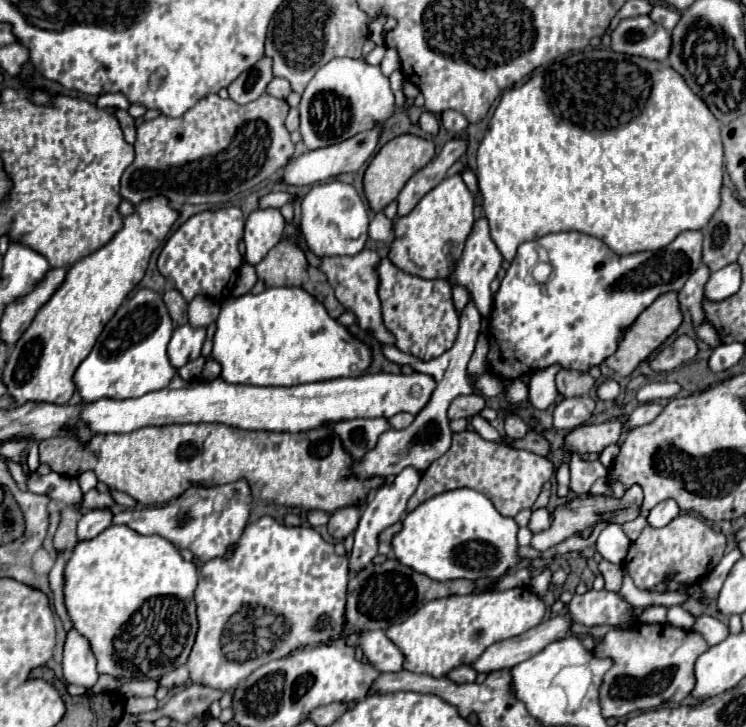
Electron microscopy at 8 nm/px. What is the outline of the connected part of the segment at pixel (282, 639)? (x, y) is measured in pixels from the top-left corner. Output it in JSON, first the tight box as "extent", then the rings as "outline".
{"extent":[186,517,400,691],"outline":[[[262,517],[258,523],[250,523],[240,537],[238,549],[230,559],[212,559],[200,567],[198,587],[194,591],[194,599],[198,605],[198,633],[186,661],[192,683],[206,685],[218,691],[228,691],[244,681],[254,669],[274,659],[282,659],[294,649],[314,647],[318,643],[326,643],[328,639],[344,639],[348,647],[360,647],[368,663],[374,665],[380,673],[400,671],[400,649],[386,637],[384,631],[354,631],[342,637],[346,629],[344,609],[348,579],[348,557],[336,555],[334,545],[324,541],[322,535],[316,533],[312,527],[286,527],[272,517]]]}

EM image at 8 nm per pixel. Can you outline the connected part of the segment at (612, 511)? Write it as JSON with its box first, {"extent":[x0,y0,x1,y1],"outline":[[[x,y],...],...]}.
{"extent":[530,487,642,551],"outline":[[[632,487],[624,493],[622,499],[610,499],[610,497],[604,497],[604,495],[586,495],[586,497],[578,497],[562,507],[558,507],[554,511],[554,521],[550,525],[550,529],[546,531],[540,531],[538,537],[532,537],[530,545],[538,551],[548,551],[550,547],[562,543],[564,539],[588,529],[588,527],[594,527],[598,521],[610,521],[610,523],[618,523],[618,525],[624,525],[632,519],[636,519],[636,515],[640,513],[640,505],[642,505],[642,491],[640,487]]]}

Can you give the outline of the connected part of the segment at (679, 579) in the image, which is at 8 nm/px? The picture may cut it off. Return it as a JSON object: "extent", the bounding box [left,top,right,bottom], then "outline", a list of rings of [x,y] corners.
{"extent":[624,513,726,591],"outline":[[[680,513],[668,525],[654,529],[646,527],[630,545],[624,567],[638,589],[646,591],[678,591],[680,585],[700,583],[722,559],[726,537],[714,531],[706,521]]]}

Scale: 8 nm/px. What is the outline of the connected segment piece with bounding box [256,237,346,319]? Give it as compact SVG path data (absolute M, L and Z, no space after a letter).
M282 237L280 243L278 243L276 247L272 247L272 251L268 251L268 255L256 265L256 273L258 273L258 277L260 277L262 281L266 281L268 287L302 287L304 291L308 291L310 295L314 295L314 297L326 307L328 315L334 317L334 319L338 319L338 317L346 311L346 309L336 301L334 291L332 291L332 287L328 285L326 275L324 275L320 269L308 265L304 251L302 251L290 237Z

